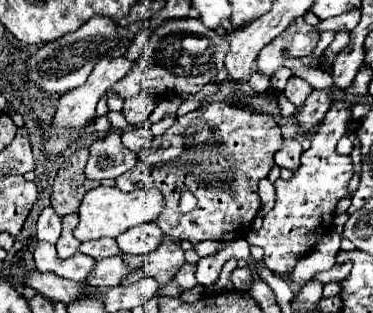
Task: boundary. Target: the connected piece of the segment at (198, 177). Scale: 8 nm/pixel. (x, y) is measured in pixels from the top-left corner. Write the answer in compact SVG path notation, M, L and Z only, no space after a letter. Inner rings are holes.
M208 102L202 108L188 112L186 116L176 118L176 122L162 134L152 140L150 146L142 148L138 154L138 164L134 170L122 174L116 178L116 186L124 192L140 190L140 188L156 188L166 198L166 210L162 212L162 218L158 218L158 226L162 232L174 240L188 240L192 244L198 244L202 240L218 240L228 242L234 238L242 238L250 232L252 220L256 218L260 210L260 198L258 198L258 180L268 176L270 168L274 166L274 154L280 148L282 134L278 124L268 114L258 114L240 106L232 106L226 102ZM222 118L234 118L234 130L230 132L230 122ZM196 134L208 134L208 140L196 138ZM184 190L190 190L198 204L190 214L178 212L178 200Z

